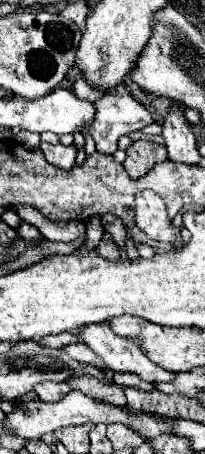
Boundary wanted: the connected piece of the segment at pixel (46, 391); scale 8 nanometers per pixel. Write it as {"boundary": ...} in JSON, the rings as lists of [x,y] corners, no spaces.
{"boundary":[[[43,382],[43,384],[37,384],[37,388],[33,390],[37,396],[39,396],[39,400],[43,400],[43,402],[57,402],[57,400],[61,400],[63,396],[67,396],[69,394],[69,386],[65,384],[65,382],[61,382],[61,384],[55,384],[55,382]]]}

